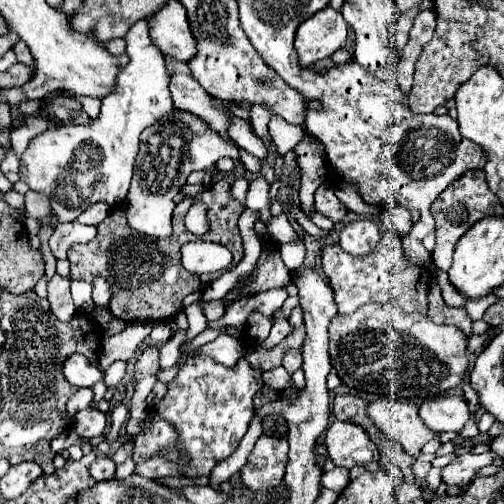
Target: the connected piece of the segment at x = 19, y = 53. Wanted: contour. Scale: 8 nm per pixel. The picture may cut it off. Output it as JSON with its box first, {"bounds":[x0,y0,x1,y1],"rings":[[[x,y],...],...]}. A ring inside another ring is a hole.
{"bounds":[14,41,34,69],"rings":[[[18,41],[16,47],[14,47],[14,53],[16,53],[16,59],[18,59],[20,63],[26,63],[26,65],[30,65],[30,67],[34,69],[34,57],[30,55],[30,49],[26,47],[26,43]]]}

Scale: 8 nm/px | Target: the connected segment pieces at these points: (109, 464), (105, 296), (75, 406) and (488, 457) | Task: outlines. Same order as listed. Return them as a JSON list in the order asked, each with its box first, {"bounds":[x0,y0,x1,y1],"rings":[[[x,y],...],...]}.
[{"bounds":[90,455,116,481],"rings":[[[98,455],[90,465],[90,475],[94,481],[110,481],[114,479],[114,473],[116,473],[116,465],[106,455]]]},{"bounds":[92,279,112,307],"rings":[[[94,279],[94,293],[92,293],[92,301],[94,301],[94,305],[96,307],[104,307],[104,305],[108,305],[108,301],[110,301],[110,297],[112,297],[112,293],[110,293],[110,287],[108,287],[108,283],[104,281],[104,279]]]},{"bounds":[66,389,94,417],"rings":[[[78,389],[78,391],[68,399],[68,403],[66,403],[66,411],[68,411],[68,415],[72,417],[72,415],[76,415],[78,411],[90,407],[92,399],[94,399],[92,389]]]},{"bounds":[442,451,496,487],"rings":[[[490,451],[490,453],[480,453],[480,455],[474,455],[474,453],[456,455],[456,459],[454,459],[450,465],[442,467],[442,481],[444,481],[446,485],[458,485],[458,487],[460,487],[460,485],[468,483],[468,481],[476,475],[476,471],[478,471],[480,467],[490,465],[494,457],[496,457],[494,451]]]}]

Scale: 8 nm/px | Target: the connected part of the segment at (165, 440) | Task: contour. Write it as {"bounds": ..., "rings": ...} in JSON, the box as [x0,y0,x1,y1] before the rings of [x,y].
{"bounds":[134,415,176,463],"rings":[[[150,415],[142,431],[136,435],[136,445],[134,445],[134,461],[142,463],[154,455],[158,455],[166,447],[176,445],[176,431],[170,423],[166,423],[158,415]]]}

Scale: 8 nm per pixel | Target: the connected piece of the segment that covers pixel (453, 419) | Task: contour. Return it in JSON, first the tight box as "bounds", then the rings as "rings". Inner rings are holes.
{"bounds":[418,395,468,433],"rings":[[[436,395],[418,407],[418,415],[434,433],[460,433],[468,421],[468,405],[460,395]]]}

